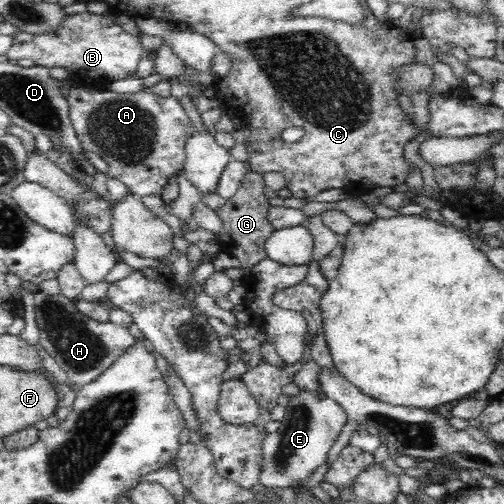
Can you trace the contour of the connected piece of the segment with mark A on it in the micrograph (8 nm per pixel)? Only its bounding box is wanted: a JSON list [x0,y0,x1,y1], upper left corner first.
[66,85,194,198]

